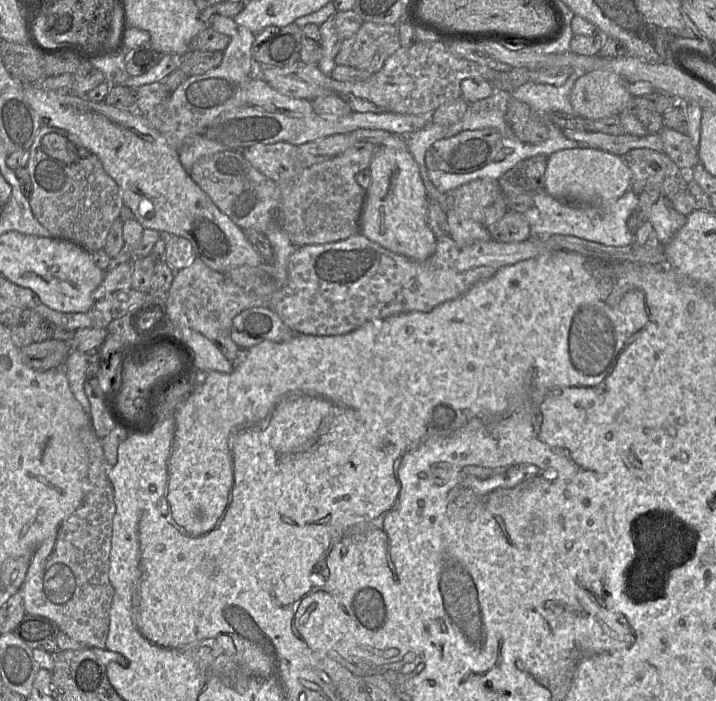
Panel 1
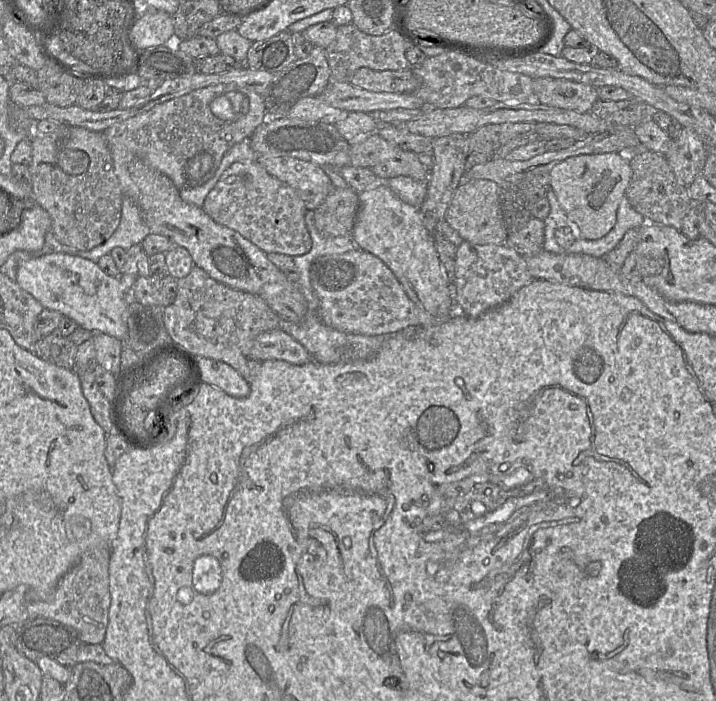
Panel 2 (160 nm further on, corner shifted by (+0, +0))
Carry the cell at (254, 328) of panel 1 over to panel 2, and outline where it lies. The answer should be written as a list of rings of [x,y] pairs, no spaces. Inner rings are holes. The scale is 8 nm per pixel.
[[[280,328],[259,334],[251,348],[251,357],[261,362],[283,360],[294,365],[312,360],[305,347]]]

